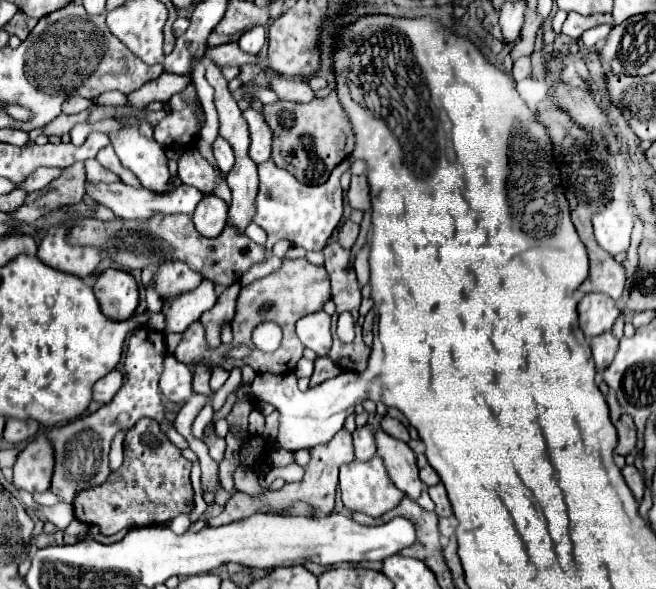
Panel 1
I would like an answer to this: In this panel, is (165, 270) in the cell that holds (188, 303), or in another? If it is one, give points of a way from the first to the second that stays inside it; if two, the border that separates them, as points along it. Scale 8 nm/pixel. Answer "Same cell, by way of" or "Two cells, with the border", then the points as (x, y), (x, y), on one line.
Two cells, with the border (162, 302), (169, 299), (176, 299), (181, 295), (196, 291), (196, 288), (200, 286), (203, 279)

